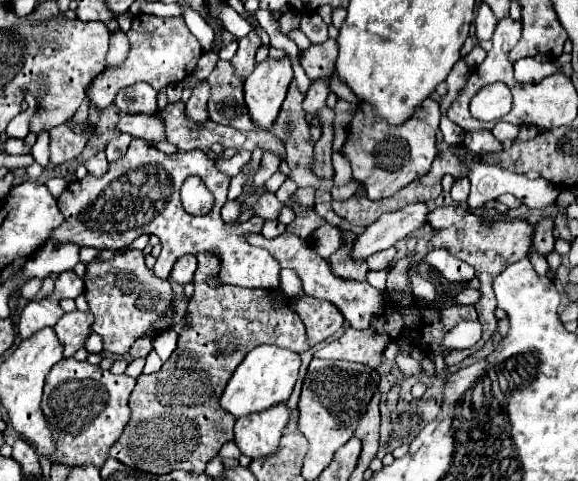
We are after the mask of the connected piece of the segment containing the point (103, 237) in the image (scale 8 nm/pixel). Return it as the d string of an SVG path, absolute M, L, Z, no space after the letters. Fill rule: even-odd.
M141 139L131 141L127 153L109 165L105 177L97 179L87 175L85 179L67 187L59 197L61 211L65 213L65 225L53 233L59 241L81 241L83 247L97 249L125 249L139 235L157 235L161 241L161 255L157 257L155 275L159 279L169 279L175 261L183 255L215 253L221 261L217 276L209 277L210 287L219 285L239 285L239 287L279 287L279 265L271 255L263 255L259 247L243 241L243 233L259 233L263 219L253 215L245 223L225 223L221 219L221 207L227 201L227 191L231 177L217 169L217 159L209 159L203 151L189 153L161 153L151 151ZM155 165L155 167L153 167ZM189 175L205 179L207 189L215 189L215 205L207 215L189 215L181 205L181 187Z

